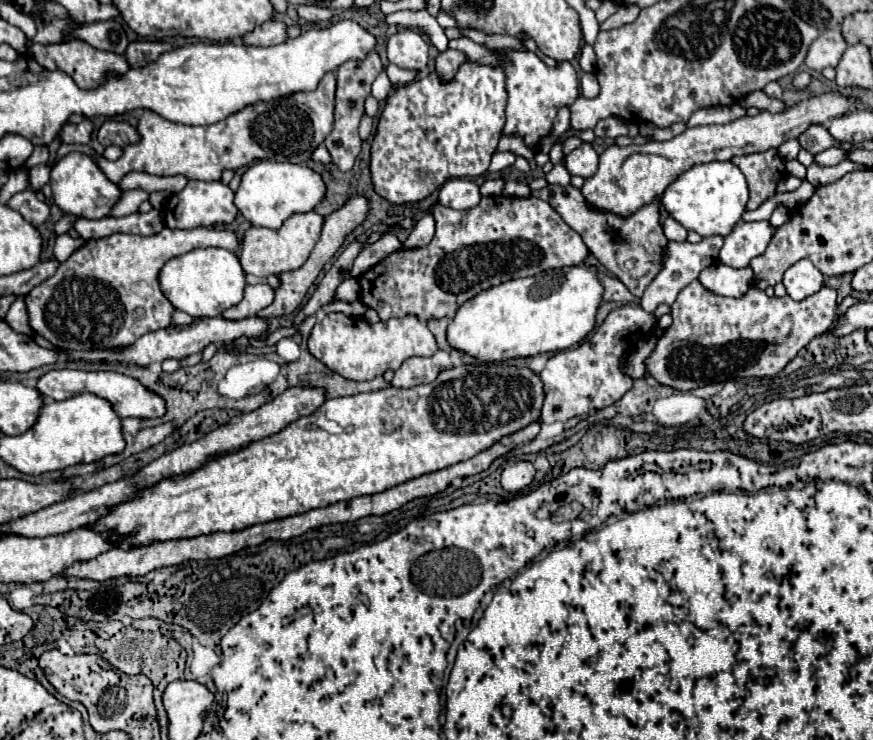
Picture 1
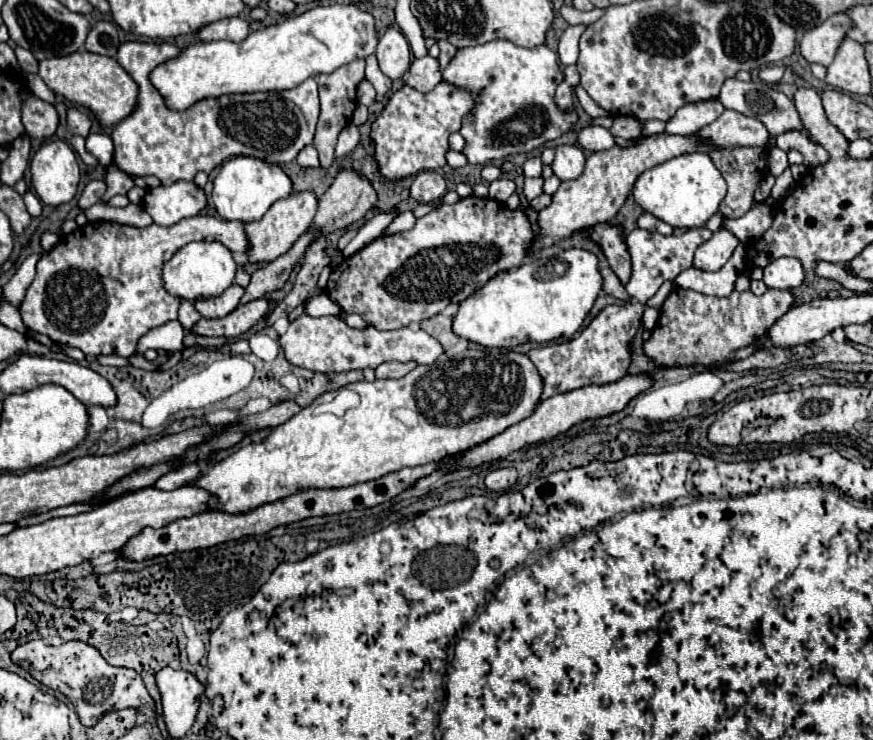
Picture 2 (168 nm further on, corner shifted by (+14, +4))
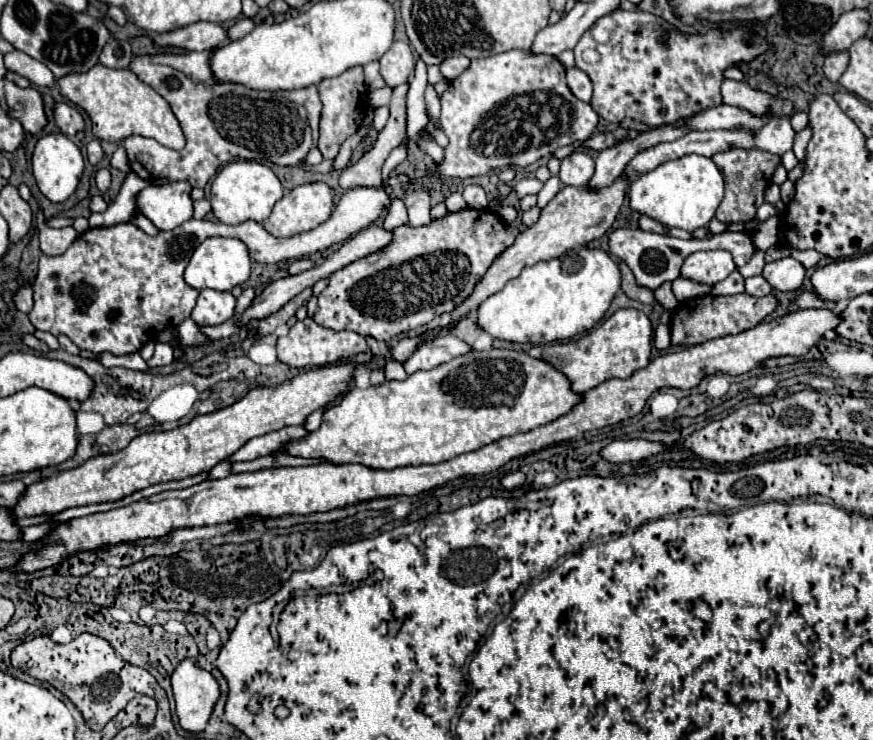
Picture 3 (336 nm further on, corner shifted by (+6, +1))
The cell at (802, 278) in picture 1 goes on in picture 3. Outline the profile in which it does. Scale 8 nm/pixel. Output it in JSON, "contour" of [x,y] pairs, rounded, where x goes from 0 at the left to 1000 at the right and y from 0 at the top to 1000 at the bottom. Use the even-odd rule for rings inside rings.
{"contour":[[[907,347],[891,350],[875,358],[873,374],[891,393],[914,393],[919,388],[923,364]]]}

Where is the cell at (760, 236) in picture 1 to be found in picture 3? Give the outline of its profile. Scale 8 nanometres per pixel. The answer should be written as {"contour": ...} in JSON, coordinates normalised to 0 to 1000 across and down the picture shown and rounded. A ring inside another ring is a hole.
{"contour":[[[800,339],[784,350],[779,374],[806,385],[818,385],[832,377],[841,364],[843,358],[836,350],[834,339]]]}

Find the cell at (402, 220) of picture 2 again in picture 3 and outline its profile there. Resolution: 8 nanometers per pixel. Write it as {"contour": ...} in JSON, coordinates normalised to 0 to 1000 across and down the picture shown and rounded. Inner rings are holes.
{"contour":[[[481,255],[481,258],[472,258],[463,266],[463,274],[465,274],[465,282],[467,282],[467,296],[470,296],[470,304],[472,307],[483,307],[494,300],[493,293],[493,264]]]}

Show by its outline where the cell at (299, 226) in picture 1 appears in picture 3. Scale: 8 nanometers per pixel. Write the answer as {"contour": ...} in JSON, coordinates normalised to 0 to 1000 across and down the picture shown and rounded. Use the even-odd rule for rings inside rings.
{"contour":[[[348,247],[337,253],[330,264],[325,264],[312,282],[312,291],[300,301],[305,312],[318,320],[332,320],[348,312],[355,312],[371,301],[383,285],[383,258],[373,247]]]}

